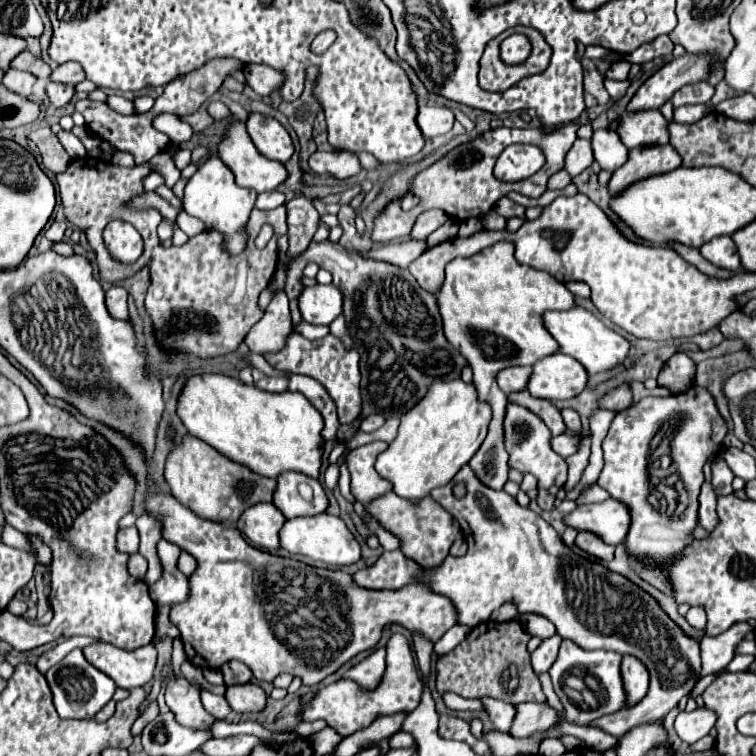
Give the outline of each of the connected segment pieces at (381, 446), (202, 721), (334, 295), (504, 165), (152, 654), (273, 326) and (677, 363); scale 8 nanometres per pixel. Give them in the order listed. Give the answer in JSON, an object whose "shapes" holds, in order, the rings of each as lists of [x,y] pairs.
{"shapes":[[[[375,441],[357,449],[351,449],[345,455],[347,469],[351,473],[351,493],[353,497],[367,507],[369,501],[375,501],[377,497],[393,491],[389,481],[385,481],[377,471],[375,471],[375,459],[379,453],[387,449],[385,441]]],[[[175,677],[167,683],[165,703],[175,713],[177,723],[193,729],[211,729],[215,719],[203,709],[199,701],[199,689],[185,677]]],[[[335,285],[305,287],[299,297],[299,309],[311,325],[331,325],[343,311],[343,295]]],[[[515,145],[505,149],[495,165],[495,175],[503,181],[521,181],[533,175],[545,161],[543,153],[535,145]]],[[[101,641],[85,647],[83,655],[93,667],[109,675],[121,689],[143,687],[145,683],[149,683],[153,679],[157,659],[157,651],[153,645],[125,651]]],[[[277,293],[269,307],[265,309],[263,319],[247,333],[245,345],[253,353],[275,353],[285,347],[287,335],[291,329],[289,301],[285,293]]],[[[675,353],[667,365],[663,365],[657,385],[667,387],[671,393],[681,393],[687,391],[693,385],[695,379],[695,363],[685,355],[685,353]]]]}

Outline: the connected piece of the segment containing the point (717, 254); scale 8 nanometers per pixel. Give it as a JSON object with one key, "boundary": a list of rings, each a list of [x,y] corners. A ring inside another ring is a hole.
{"boundary":[[[715,237],[713,241],[705,243],[701,249],[701,255],[711,261],[713,265],[721,267],[721,269],[729,269],[729,271],[737,271],[741,265],[739,265],[739,253],[737,253],[737,247],[733,243],[731,237]]]}

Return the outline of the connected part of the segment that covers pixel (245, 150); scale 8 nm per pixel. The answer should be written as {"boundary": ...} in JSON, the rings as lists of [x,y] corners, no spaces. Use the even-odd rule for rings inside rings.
{"boundary":[[[235,123],[229,127],[227,131],[227,137],[221,141],[219,145],[219,157],[223,159],[223,163],[233,171],[235,175],[235,181],[239,187],[247,187],[247,189],[253,189],[257,193],[263,193],[263,191],[275,191],[281,183],[287,181],[289,173],[285,169],[283,163],[279,161],[271,161],[267,157],[263,157],[257,147],[253,145],[251,137],[247,135],[245,131],[245,123]]]}

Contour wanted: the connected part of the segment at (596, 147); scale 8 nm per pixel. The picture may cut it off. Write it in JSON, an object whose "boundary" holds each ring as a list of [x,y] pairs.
{"boundary":[[[599,129],[593,133],[593,155],[595,161],[601,165],[605,171],[615,171],[621,165],[625,165],[629,157],[629,149],[621,143],[619,135],[611,129]]]}

